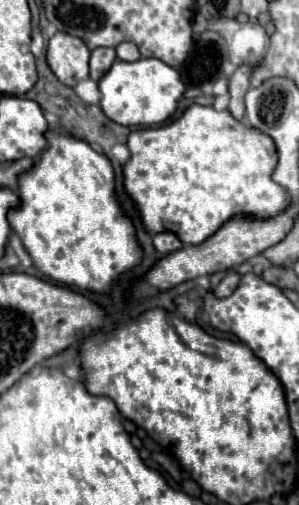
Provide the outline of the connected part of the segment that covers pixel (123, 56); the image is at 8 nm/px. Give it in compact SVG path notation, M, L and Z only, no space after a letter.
M121 42L115 48L115 52L117 52L117 58L119 60L125 60L125 62L133 62L133 60L139 60L141 58L139 48L135 44L131 44L131 42Z

